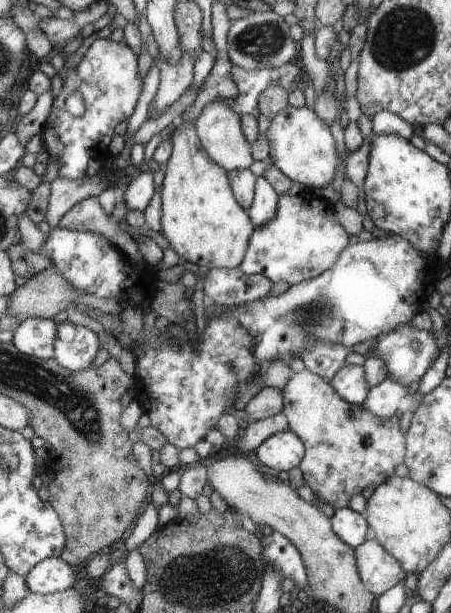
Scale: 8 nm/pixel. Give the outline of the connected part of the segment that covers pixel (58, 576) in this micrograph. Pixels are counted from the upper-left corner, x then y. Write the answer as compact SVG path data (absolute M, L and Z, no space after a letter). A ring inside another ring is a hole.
M60 556L41 560L27 572L25 577L29 591L41 595L62 592L68 586L72 586L72 582L76 582L70 564Z

